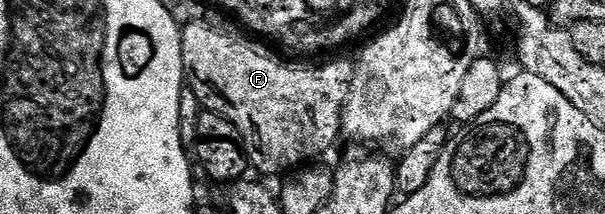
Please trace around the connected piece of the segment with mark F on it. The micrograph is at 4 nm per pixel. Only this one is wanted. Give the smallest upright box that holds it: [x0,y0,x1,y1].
[181,24,354,176]

